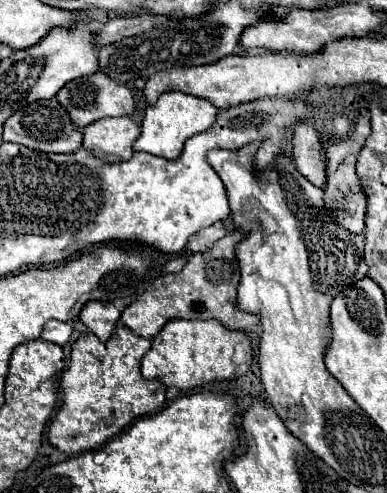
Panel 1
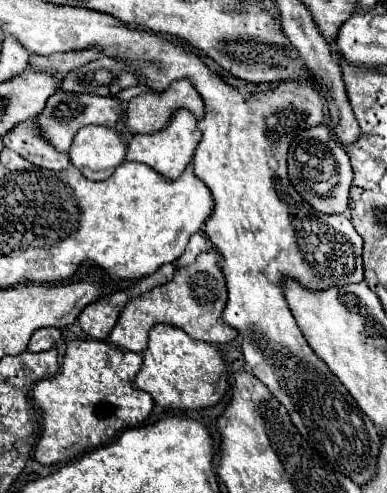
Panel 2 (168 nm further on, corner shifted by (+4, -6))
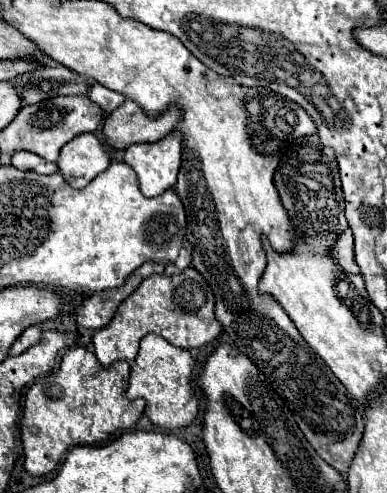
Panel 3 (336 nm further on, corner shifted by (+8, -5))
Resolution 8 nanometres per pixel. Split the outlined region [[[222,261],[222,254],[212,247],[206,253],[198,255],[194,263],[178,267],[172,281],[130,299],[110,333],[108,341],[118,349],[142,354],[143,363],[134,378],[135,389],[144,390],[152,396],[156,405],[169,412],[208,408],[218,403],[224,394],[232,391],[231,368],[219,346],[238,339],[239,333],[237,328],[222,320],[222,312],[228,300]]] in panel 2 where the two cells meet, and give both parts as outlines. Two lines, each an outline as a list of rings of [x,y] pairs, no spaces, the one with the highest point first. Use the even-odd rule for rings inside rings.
[[[211,248],[196,257],[194,263],[178,267],[169,283],[154,287],[143,295],[128,301],[122,309],[120,318],[114,325],[109,342],[122,351],[143,353],[149,341],[149,332],[159,324],[180,327],[192,339],[207,341],[220,346],[238,339],[237,328],[227,325],[222,320],[222,312],[227,305],[228,288],[224,272],[222,272],[223,257],[215,248]]]
[[[159,324],[149,332],[146,350],[141,353],[142,366],[134,378],[135,389],[144,390],[154,399],[155,404],[169,412],[184,412],[186,410],[200,410],[215,405],[224,394],[232,391],[232,372],[219,346],[207,341],[192,339],[180,327]]]

